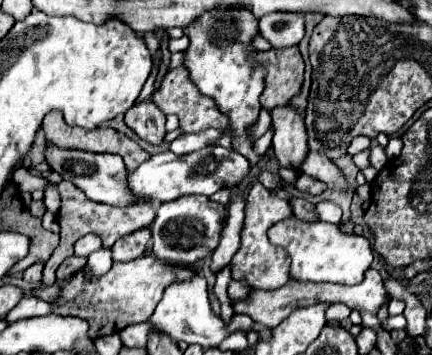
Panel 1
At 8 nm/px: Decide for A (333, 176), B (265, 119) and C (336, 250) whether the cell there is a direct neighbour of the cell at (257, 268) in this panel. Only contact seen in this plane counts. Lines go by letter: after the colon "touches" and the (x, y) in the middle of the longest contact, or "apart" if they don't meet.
A: apart
B: apart
C: touches (281, 246)

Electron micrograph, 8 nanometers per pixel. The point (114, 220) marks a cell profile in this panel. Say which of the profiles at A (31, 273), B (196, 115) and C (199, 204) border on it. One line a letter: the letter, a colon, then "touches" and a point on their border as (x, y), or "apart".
A: touches (41, 272)
B: apart
C: touches (154, 217)

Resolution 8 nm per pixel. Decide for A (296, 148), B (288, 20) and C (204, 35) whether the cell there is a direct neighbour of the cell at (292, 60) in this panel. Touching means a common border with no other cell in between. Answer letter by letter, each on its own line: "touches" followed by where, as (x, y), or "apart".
A: touches (279, 105)
B: touches (284, 47)
C: touches (264, 79)

